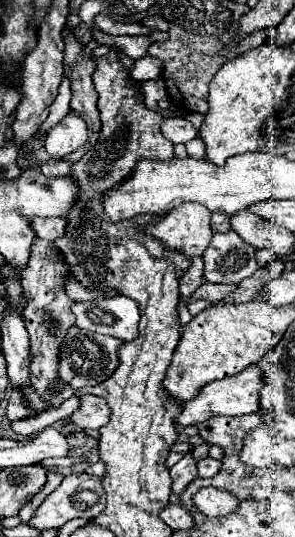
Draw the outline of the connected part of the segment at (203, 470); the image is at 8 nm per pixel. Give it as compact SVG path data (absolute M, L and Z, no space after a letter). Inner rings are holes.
M206 457L202 461L198 461L198 473L202 479L208 479L208 477L214 477L222 467L222 461L216 461L212 457Z

